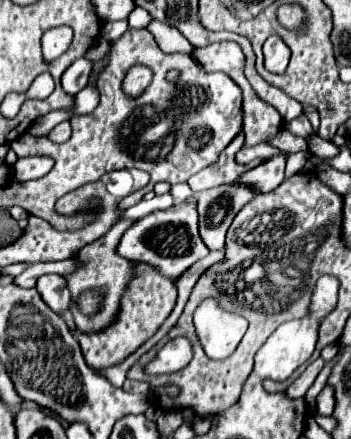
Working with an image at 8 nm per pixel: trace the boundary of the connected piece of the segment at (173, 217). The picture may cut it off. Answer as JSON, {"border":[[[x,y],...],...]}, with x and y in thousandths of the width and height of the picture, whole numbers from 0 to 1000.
{"border":[[[538,449],[521,462],[499,462],[470,481],[442,481],[396,499],[373,522],[356,526],[356,540],[345,540],[345,558],[333,563],[333,576],[345,576],[345,585],[356,590],[447,604],[459,622],[470,622],[470,631],[504,640],[550,599],[561,599],[595,576],[595,567],[584,567],[578,549],[567,544],[561,517],[538,517],[550,508],[561,508],[556,453]]]}

